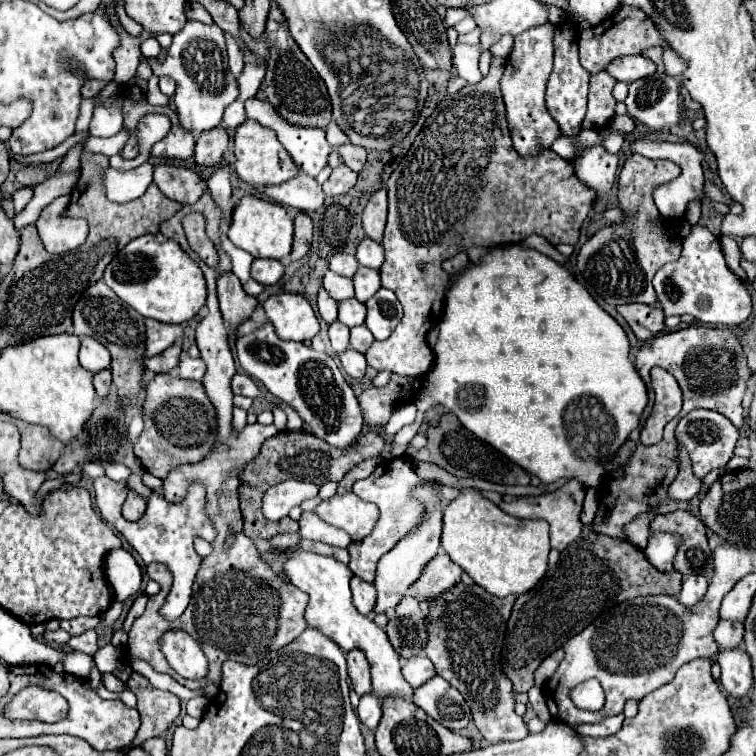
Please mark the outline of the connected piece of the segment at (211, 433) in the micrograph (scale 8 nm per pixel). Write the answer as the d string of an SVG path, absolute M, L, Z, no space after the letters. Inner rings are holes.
M156 374L146 386L144 402L144 430L134 446L134 454L144 470L164 478L168 472L182 464L198 464L216 444L216 410L208 400L202 382L184 380L174 374Z

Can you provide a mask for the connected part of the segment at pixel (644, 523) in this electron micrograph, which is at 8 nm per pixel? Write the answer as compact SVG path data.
M654 512L648 514L640 514L638 518L634 518L634 522L628 522L624 526L624 534L628 536L628 542L634 544L636 548L644 550L646 542L648 542L648 528L650 528L650 520L654 518Z

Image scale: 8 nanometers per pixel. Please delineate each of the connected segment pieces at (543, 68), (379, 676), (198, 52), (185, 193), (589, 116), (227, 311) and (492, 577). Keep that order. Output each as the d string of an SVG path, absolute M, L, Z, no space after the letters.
M554 24L532 26L520 36L514 38L514 48L506 60L504 76L502 76L502 96L506 104L508 130L514 142L514 148L520 156L536 156L542 150L550 148L552 142L562 134L558 122L548 114L544 104L546 80L552 72L554 58Z
M304 550L294 552L292 558L282 568L290 576L290 582L310 596L308 608L304 614L308 626L320 630L324 636L334 640L344 652L358 648L366 654L372 668L374 692L380 696L380 700L384 696L394 696L394 694L412 698L412 686L402 676L400 662L398 662L400 656L396 656L396 650L392 648L392 644L388 644L386 632L380 626L376 626L370 618L360 616L356 608L352 608L352 594L350 594L348 582L354 575L350 572L350 568L330 556L318 556Z
M188 20L186 26L174 36L162 64L158 58L140 56L140 60L146 60L156 76L170 76L176 82L176 112L182 128L188 128L194 136L220 126L224 108L238 98L238 82L232 72L228 72L224 30L220 30L214 22L204 24L198 20Z
M154 164L154 182L168 198L180 204L194 204L204 192L204 182L198 174L184 166Z
M598 72L590 78L590 94L588 94L588 112L584 118L584 128L602 130L614 118L616 100L612 96L616 80L608 72Z
M232 272L220 276L218 280L218 300L220 300L220 312L224 320L230 324L232 332L238 332L240 324L252 316L252 312L258 308L258 300L242 290L240 280L232 276Z
M464 488L458 498L444 508L442 546L452 562L456 562L478 586L498 598L506 598L508 594L518 596L528 592L548 570L548 532L544 520L514 518L484 498L480 490Z

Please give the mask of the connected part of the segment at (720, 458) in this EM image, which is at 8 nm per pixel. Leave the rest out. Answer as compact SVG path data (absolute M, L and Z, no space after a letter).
M692 410L690 414L686 414L678 422L676 438L680 438L682 444L686 446L690 460L692 460L694 474L698 478L704 478L710 470L724 468L728 464L728 460L734 456L734 448L736 448L736 440L738 440L738 428L726 416L722 416L714 410Z

